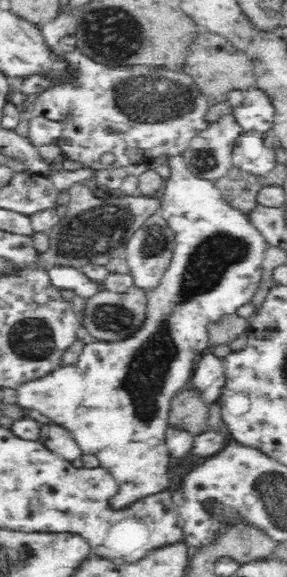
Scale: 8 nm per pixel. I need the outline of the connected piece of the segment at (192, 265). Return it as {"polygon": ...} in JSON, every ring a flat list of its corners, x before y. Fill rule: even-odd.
{"polygon":[[183,155,170,157,167,166,170,169,170,176,167,178,166,188,164,188,164,194,162,194,160,200,160,209,162,210,163,217,166,218,168,224,174,229,176,246,172,257,172,264,170,264,168,272,164,274,158,287,150,289,150,312,148,312,146,322,144,323,144,330,138,332,136,336,132,336,132,338,128,338,128,340,124,342,110,343,102,341,86,344,83,346,76,362,71,365,65,364,64,368,58,369,56,372,52,373,51,376,41,378,38,381,24,383,16,389,18,405,20,405,22,409,37,410,45,417,51,419,54,424,66,429,66,431,72,435,73,440,76,441,80,452,96,456,99,460,99,466,105,468,109,473,112,473,112,476,119,484,119,489,116,494,108,498,108,508,113,511,131,508,131,506,138,501,142,501,146,497,151,497,159,492,166,491,168,486,170,486,170,474,166,474,166,472,168,472,168,464,162,466,162,470,164,470,164,478,162,478,162,480,134,480,132,476,136,474,136,470,134,470,136,466,132,466,130,462,126,464,124,460,118,458,118,452,116,452,116,450,120,448,118,444,138,444,138,446,140,446,140,444,144,444,144,446,158,446,158,444,162,444,162,440,165,440,166,430,170,427,169,419,172,412,172,404,175,401,177,394,184,389,191,387,191,378,195,376,195,370,197,369,198,362,200,362,200,358,202,358,206,352,211,352,213,349,210,338,207,336,208,328,210,328,209,324,218,322,228,315,238,315,244,306,248,306,248,304,252,303,252,298,254,298,254,295,258,292,260,282,262,282,263,269,261,261,267,242,262,236,262,233,253,225,253,222,249,217,224,202,221,190,215,181,198,178,195,174,192,174,192,171,186,166]]}

